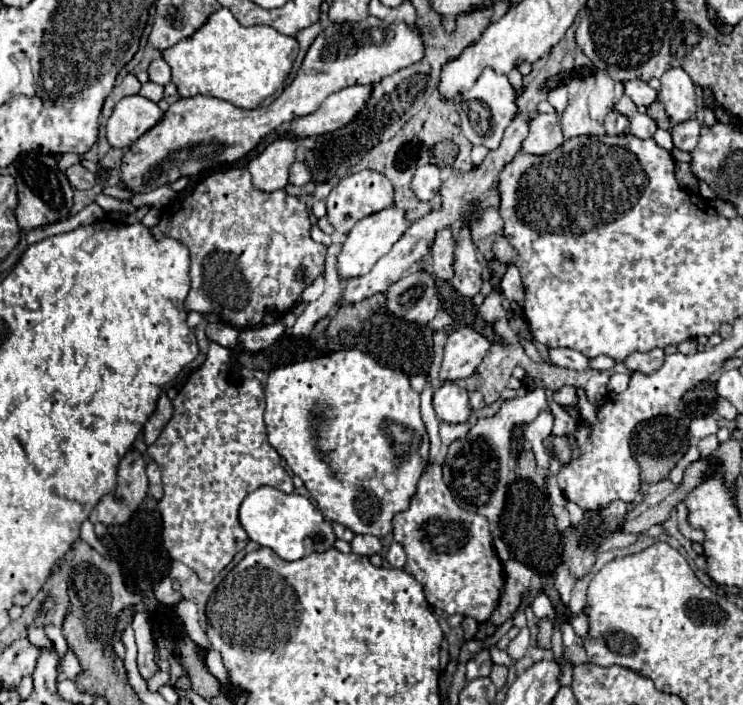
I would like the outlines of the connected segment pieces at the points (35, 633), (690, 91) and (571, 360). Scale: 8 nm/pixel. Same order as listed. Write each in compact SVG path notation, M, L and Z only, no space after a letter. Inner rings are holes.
M28 625L26 633L28 633L28 641L34 643L36 647L44 647L44 643L50 643L50 641L46 639L46 635L44 635L44 629L38 627L38 625Z
M676 67L668 69L660 79L660 101L666 107L666 113L670 117L670 123L682 123L688 119L694 119L696 113L696 89L690 79L690 75Z
M554 347L554 349L550 349L550 361L558 367L568 367L568 369L576 369L576 371L588 369L588 357L584 357L580 351L574 351L574 349Z

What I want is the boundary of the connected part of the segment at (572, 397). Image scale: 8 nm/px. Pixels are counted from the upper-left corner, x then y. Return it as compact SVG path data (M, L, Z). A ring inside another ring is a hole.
M562 387L560 391L554 393L554 401L562 407L572 407L578 403L578 397L576 397L576 389L574 387Z

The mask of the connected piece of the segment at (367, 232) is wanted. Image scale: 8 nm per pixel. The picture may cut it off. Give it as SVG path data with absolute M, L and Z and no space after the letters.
M398 207L382 209L378 213L368 215L360 223L356 223L356 227L348 233L348 239L342 245L342 251L338 255L338 273L340 273L340 277L350 279L350 277L366 275L374 267L374 263L380 257L384 257L392 249L392 245L404 235L404 231L408 229L408 225L410 223L406 219L406 211L398 209Z

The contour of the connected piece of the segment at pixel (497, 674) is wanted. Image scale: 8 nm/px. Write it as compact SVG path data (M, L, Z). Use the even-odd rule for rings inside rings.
M494 665L492 671L490 671L490 679L492 679L492 683L494 683L498 689L504 687L506 675L508 675L508 667L504 667L504 665Z

